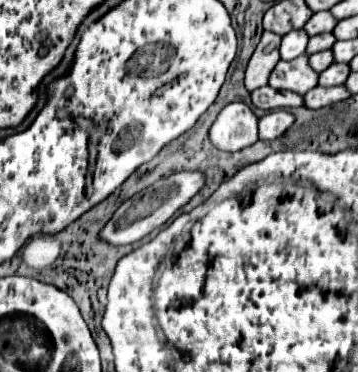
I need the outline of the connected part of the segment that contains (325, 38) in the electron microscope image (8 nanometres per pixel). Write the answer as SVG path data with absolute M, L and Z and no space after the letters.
M321 33L321 35L315 35L309 39L309 45L307 45L307 53L313 55L313 53L319 53L319 51L325 51L325 49L331 49L333 43L335 43L335 35L333 33Z

